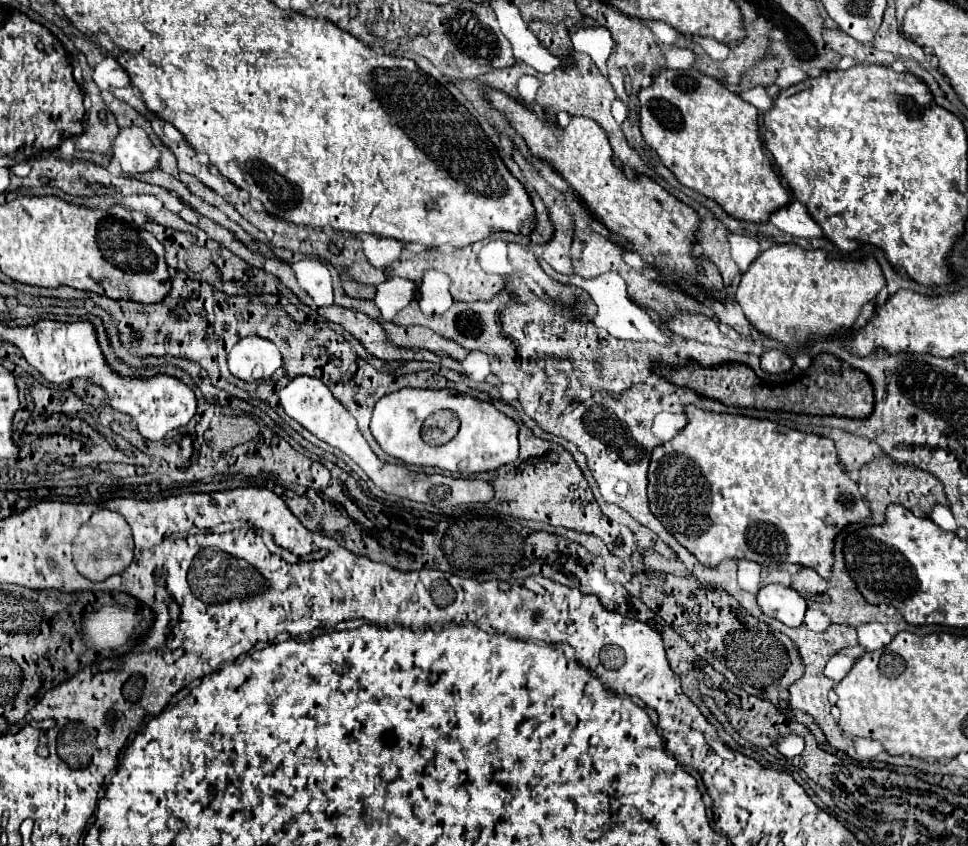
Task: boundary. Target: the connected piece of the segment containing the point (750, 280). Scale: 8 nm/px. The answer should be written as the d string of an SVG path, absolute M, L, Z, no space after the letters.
M775 244L751 262L749 270L741 276L735 300L759 332L783 342L787 348L799 348L805 346L805 340L811 336L831 336L843 328L851 328L861 314L861 308L875 300L883 286L885 276L875 256L849 260L833 258L825 250L805 250L797 244Z

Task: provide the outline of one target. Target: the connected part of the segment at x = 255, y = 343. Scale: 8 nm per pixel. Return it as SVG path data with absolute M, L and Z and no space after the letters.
M261 336L241 338L229 352L227 362L231 374L245 382L269 378L277 368L283 366L277 346Z

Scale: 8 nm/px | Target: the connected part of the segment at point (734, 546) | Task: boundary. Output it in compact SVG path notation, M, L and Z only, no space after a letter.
M691 404L685 406L685 416L685 428L653 450L647 486L651 512L677 542L705 566L717 566L729 558L745 558L761 566L793 562L829 578L833 538L845 524L869 516L857 484L839 470L835 444L829 438L783 428L771 420L715 414Z

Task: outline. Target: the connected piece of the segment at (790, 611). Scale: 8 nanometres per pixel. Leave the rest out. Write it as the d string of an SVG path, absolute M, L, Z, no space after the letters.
M767 584L759 590L757 602L763 610L763 614L777 618L785 626L799 626L803 622L807 604L797 590L781 584Z

